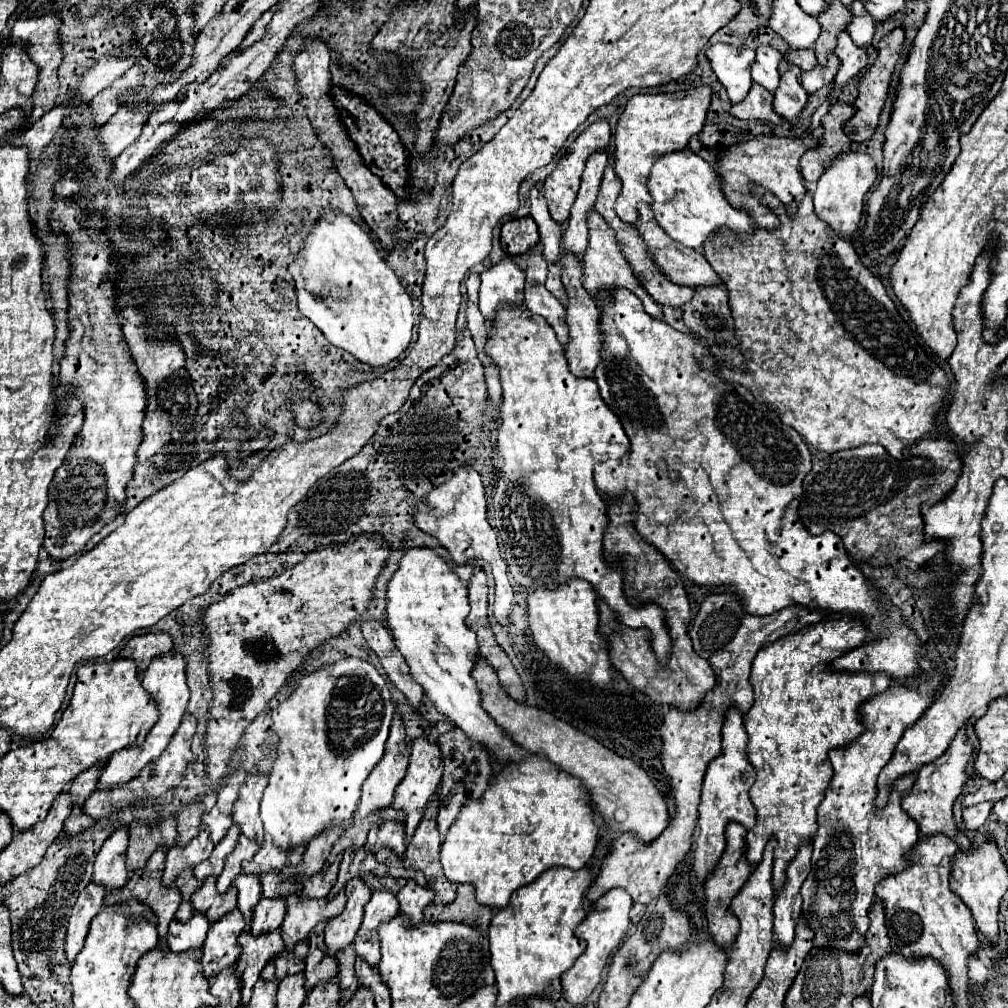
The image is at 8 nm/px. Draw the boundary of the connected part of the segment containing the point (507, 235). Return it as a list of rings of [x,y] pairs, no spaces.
[[[531,216],[509,220],[501,228],[501,244],[509,256],[525,254],[533,246],[537,246],[537,242],[539,242],[539,232]]]

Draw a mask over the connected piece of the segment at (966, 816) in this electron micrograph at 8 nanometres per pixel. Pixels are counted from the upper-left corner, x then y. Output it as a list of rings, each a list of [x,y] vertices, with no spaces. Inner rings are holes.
[[[983,802],[983,804],[977,804],[977,806],[965,808],[963,810],[963,824],[965,824],[965,828],[967,830],[979,830],[985,824],[991,808],[993,808],[991,802]]]

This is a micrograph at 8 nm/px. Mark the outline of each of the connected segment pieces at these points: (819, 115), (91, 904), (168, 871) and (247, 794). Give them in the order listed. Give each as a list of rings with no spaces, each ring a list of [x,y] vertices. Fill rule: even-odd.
[[[831,96],[828,97],[813,114],[811,124],[809,126],[810,131],[813,131],[820,126],[823,116],[825,116],[825,114],[827,114],[827,112],[829,111],[829,107],[831,106],[831,99]]]
[[[87,884],[81,890],[81,894],[79,894],[75,906],[73,906],[69,926],[67,926],[67,938],[65,938],[67,962],[73,962],[77,952],[83,948],[83,940],[87,936],[89,922],[91,922],[93,916],[97,916],[101,912],[103,898],[105,898],[105,890],[101,886]]]
[[[201,826],[201,832],[195,836],[195,840],[191,840],[185,848],[173,846],[167,852],[167,860],[165,860],[165,872],[163,872],[163,884],[171,886],[175,882],[175,878],[185,870],[185,868],[195,868],[199,862],[205,862],[211,856],[213,850],[213,842],[209,840],[207,828]]]
[[[251,772],[243,784],[239,802],[235,802],[235,810],[233,810],[233,824],[239,826],[241,834],[247,834],[247,838],[255,840],[257,844],[265,842],[263,824],[259,818],[259,802],[265,786],[267,786],[267,778],[259,776],[257,772]]]

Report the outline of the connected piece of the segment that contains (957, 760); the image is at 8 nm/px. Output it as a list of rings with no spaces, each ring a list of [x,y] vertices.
[[[963,730],[963,734],[959,734],[959,738],[955,738],[955,742],[951,742],[951,750],[947,750],[947,754],[943,754],[943,758],[939,758],[939,762],[935,762],[935,766],[923,766],[923,770],[919,770],[911,792],[903,800],[903,810],[919,824],[921,836],[927,838],[927,836],[935,836],[935,834],[945,834],[957,842],[959,850],[971,850],[971,842],[957,830],[951,808],[953,808],[953,802],[957,800],[957,796],[963,792],[963,786],[967,780],[965,768],[969,764],[971,752],[973,752],[973,746],[967,742],[965,730]]]

